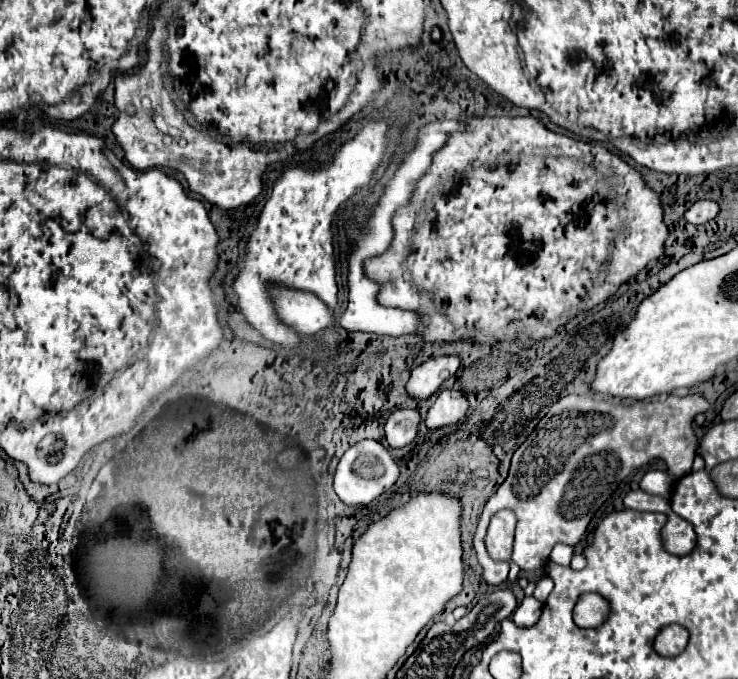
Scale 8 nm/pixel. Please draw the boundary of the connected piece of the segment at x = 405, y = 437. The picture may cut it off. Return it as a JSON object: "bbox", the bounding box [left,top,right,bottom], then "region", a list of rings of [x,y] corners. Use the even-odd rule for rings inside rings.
{"bbox":[385,410,421,448],"region":[[[395,410],[385,424],[385,438],[391,448],[403,448],[417,436],[421,418],[417,410]]]}

